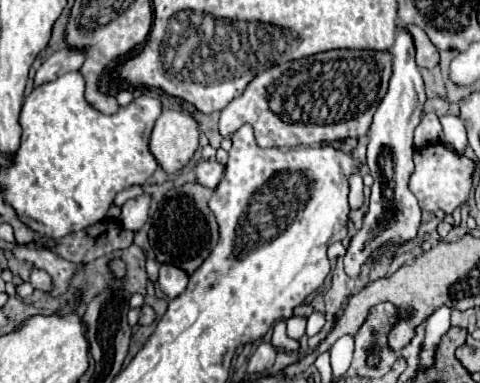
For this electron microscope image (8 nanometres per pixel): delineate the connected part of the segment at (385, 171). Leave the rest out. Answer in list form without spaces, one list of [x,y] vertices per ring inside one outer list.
[[[397,26],[397,38],[391,48],[391,80],[385,98],[381,100],[371,128],[369,128],[369,146],[367,146],[367,166],[375,178],[369,196],[369,212],[363,220],[363,228],[353,236],[351,246],[345,254],[345,272],[357,276],[361,266],[385,244],[389,242],[407,242],[415,238],[421,224],[421,208],[417,198],[409,190],[407,182],[413,172],[413,130],[421,120],[421,110],[425,104],[425,86],[423,76],[415,64],[415,44],[413,36],[405,26]]]

